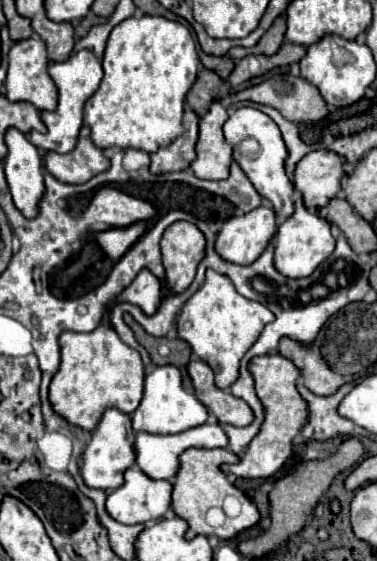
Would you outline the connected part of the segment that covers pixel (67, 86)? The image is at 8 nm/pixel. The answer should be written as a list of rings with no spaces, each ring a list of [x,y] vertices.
[[[79,50],[75,54],[69,56],[69,60],[65,62],[51,62],[49,64],[49,76],[53,78],[53,82],[57,84],[59,90],[59,104],[53,112],[41,112],[41,120],[47,126],[47,132],[29,132],[29,140],[49,152],[59,152],[59,154],[67,154],[75,148],[77,136],[79,136],[79,128],[83,124],[83,104],[93,96],[93,92],[99,88],[99,82],[103,78],[103,68],[101,62],[95,58],[95,54],[91,54],[91,50]]]

